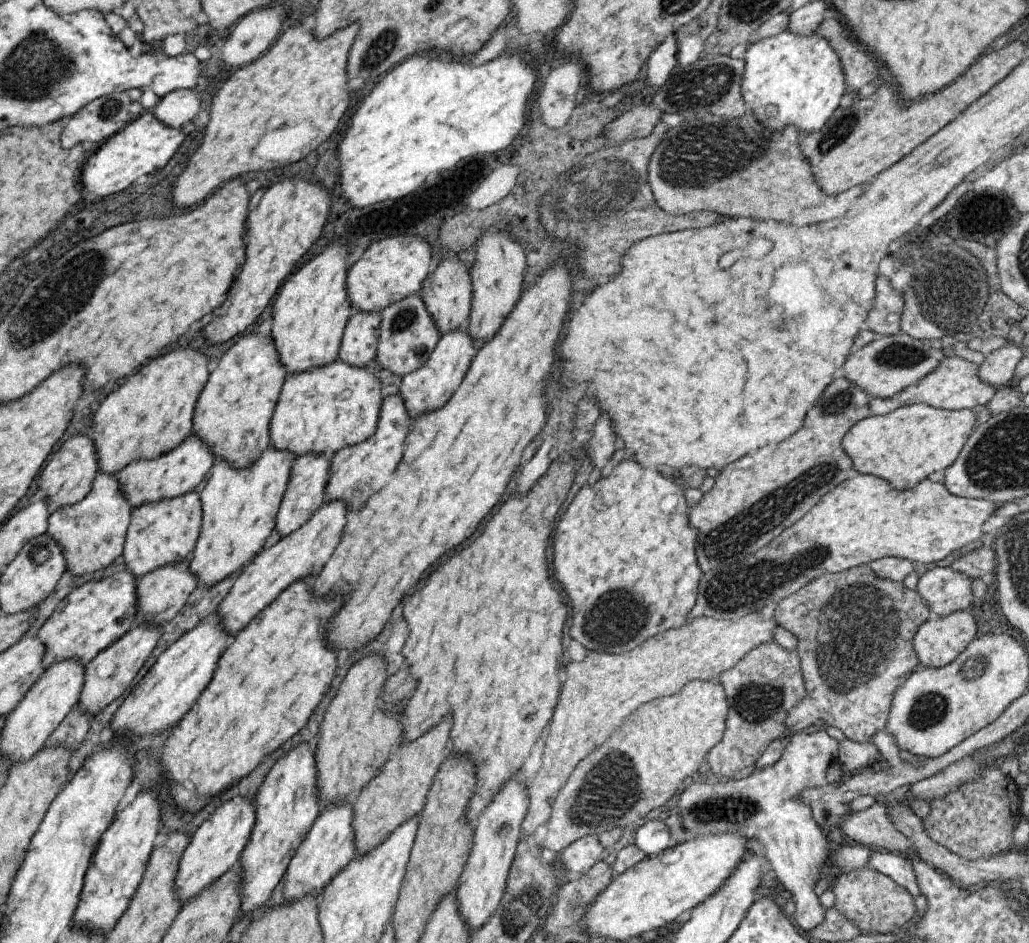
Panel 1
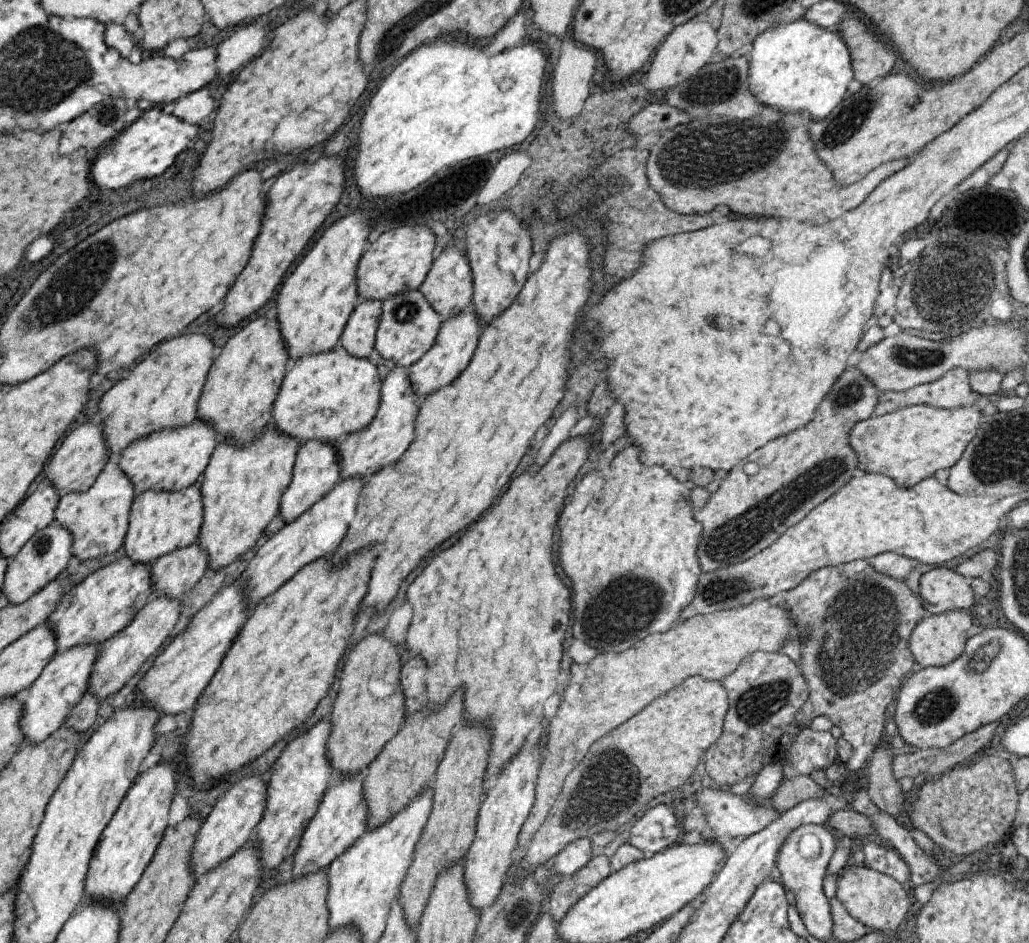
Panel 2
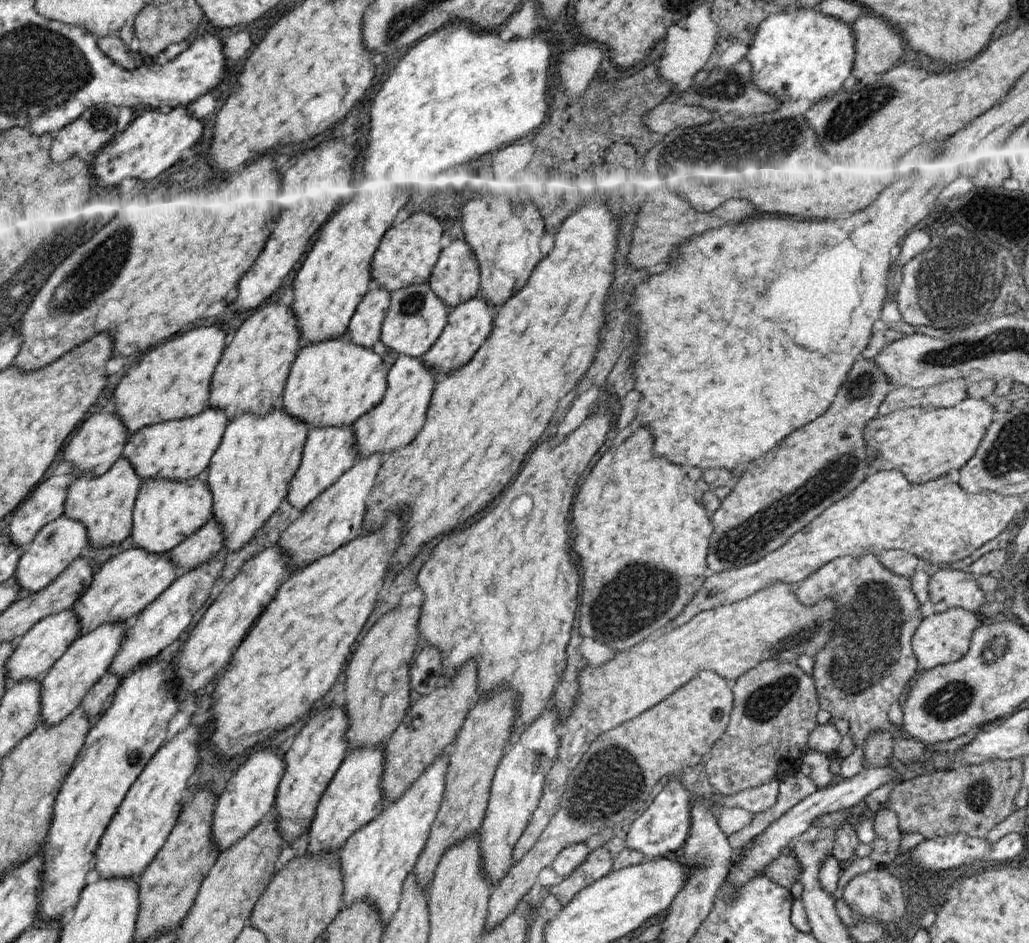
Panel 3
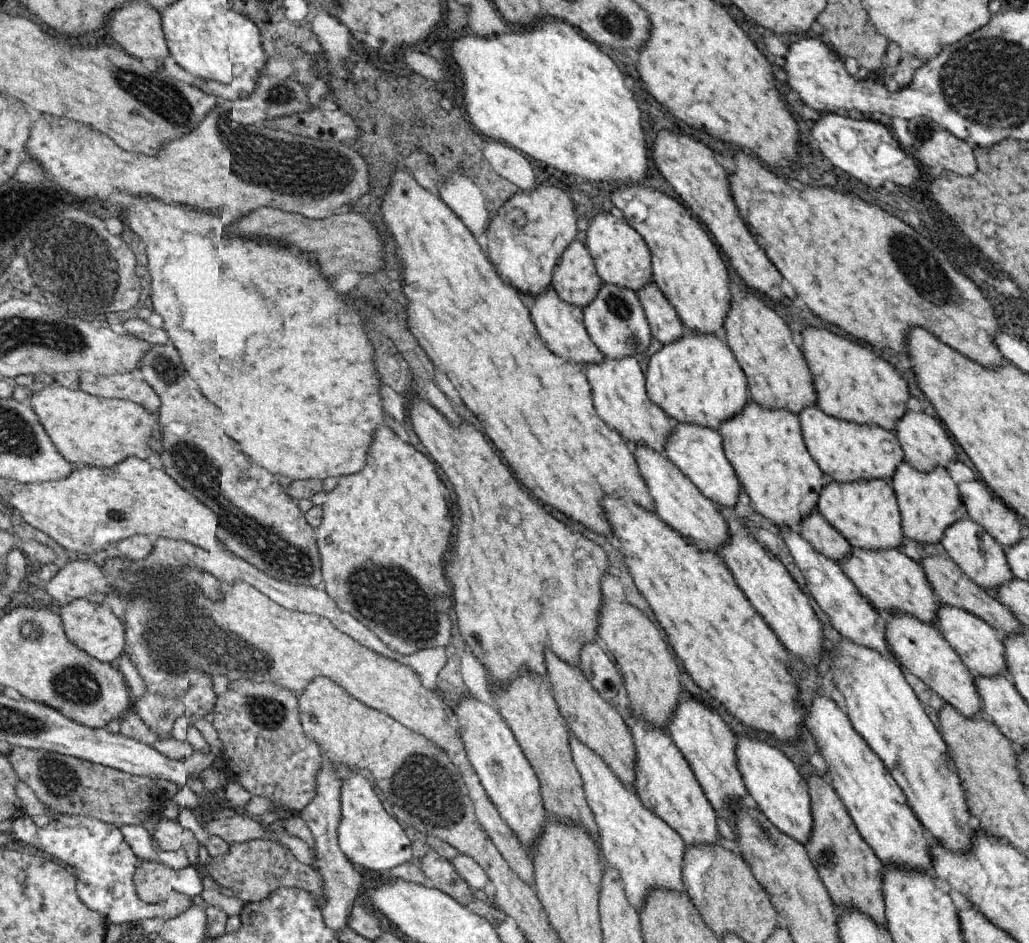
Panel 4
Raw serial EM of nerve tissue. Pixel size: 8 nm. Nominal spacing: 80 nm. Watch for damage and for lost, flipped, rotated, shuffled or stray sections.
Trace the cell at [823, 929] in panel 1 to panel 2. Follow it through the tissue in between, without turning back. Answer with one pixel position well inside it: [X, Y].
[846, 930]

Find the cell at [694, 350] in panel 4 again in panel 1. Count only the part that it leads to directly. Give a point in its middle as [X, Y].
[319, 411]

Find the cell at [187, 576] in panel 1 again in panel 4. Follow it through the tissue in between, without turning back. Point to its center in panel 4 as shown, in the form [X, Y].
[823, 537]

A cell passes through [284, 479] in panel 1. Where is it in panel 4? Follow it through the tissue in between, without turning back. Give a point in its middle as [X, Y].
[766, 447]

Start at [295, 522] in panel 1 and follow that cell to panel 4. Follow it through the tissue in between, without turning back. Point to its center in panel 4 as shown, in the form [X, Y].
[698, 452]

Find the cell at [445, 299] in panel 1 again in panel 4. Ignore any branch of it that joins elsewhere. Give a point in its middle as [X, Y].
[575, 280]

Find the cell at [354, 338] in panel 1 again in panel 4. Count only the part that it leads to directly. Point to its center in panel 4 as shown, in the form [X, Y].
[664, 323]

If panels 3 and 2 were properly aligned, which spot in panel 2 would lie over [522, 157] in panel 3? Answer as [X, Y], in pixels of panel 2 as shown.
[527, 156]

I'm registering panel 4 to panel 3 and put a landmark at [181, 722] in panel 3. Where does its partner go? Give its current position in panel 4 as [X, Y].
[851, 732]

